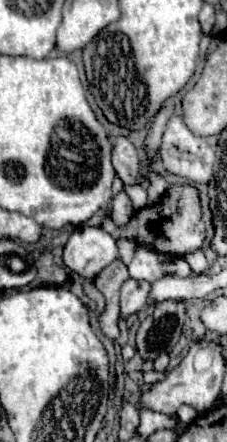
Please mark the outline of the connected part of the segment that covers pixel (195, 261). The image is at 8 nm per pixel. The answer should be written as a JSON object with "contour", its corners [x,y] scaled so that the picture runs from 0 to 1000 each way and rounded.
{"contour":[[[885,568],[833,572],[833,577],[815,581],[815,590],[841,600],[841,609],[850,609],[859,618],[894,618],[894,613],[921,609],[921,595],[912,595],[912,586],[903,586],[903,577],[894,577]]]}

